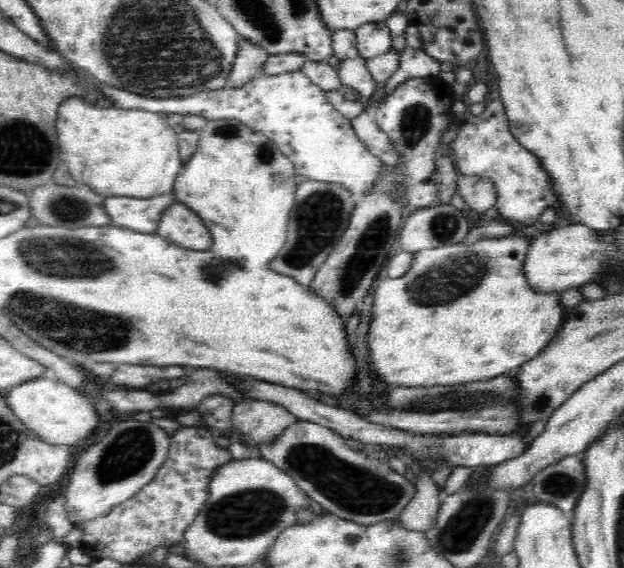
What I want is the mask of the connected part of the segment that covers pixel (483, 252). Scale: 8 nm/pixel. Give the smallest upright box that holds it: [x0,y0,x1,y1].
[367,237,566,387]

